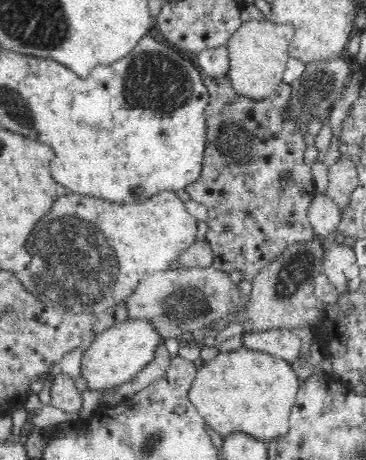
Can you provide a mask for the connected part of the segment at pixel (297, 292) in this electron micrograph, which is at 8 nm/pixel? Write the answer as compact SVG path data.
M316 236L309 241L292 242L276 258L272 258L266 264L263 270L251 281L252 290L249 295L248 308L238 318L238 322L244 330L250 332L250 330L290 329L304 324L308 326L316 320L316 312L313 310L313 304L317 300L314 283L315 278L323 272L323 256L329 240L330 238L324 239Z

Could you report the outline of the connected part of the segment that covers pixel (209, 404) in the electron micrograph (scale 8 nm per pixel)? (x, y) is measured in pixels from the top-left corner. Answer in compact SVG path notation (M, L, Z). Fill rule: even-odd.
M243 346L225 353L219 352L216 357L204 361L202 368L197 370L187 396L200 417L221 436L234 430L245 431L256 439L270 443L289 432L290 414L296 405L300 382L295 366L289 360Z

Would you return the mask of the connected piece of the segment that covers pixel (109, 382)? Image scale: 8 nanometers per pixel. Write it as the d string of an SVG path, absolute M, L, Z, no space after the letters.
M128 318L122 322L113 324L104 332L101 332L86 349L83 366L84 380L89 389L118 388L120 384L130 383L154 358L157 350L165 346L165 336L160 334L157 324L149 318Z

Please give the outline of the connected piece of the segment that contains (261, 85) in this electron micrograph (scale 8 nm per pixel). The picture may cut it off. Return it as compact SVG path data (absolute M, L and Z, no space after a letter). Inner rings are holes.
M269 17L243 22L226 44L229 48L229 75L235 91L244 97L256 100L264 99L274 94L283 83L282 76L284 76L288 58L291 57L289 46L292 38L293 28L290 24L274 23Z

